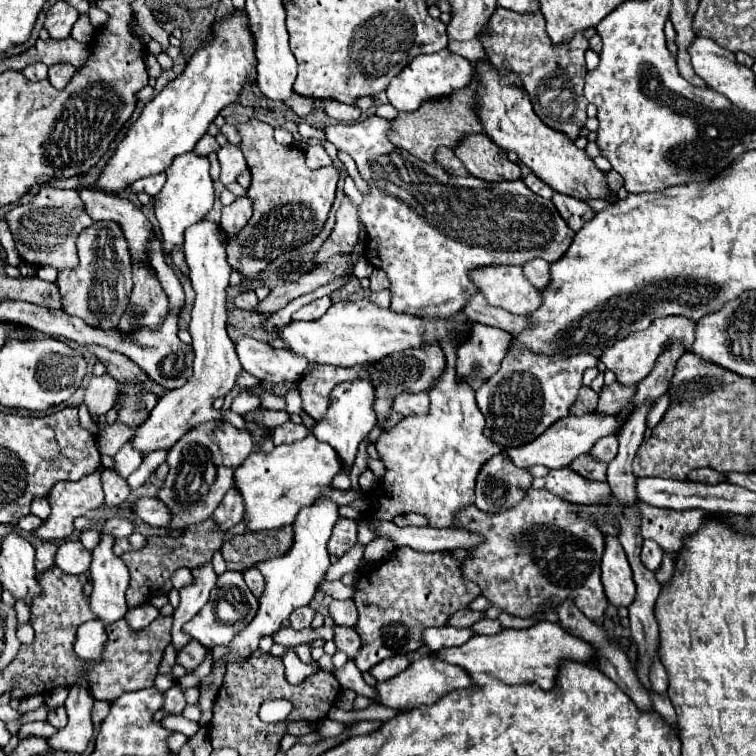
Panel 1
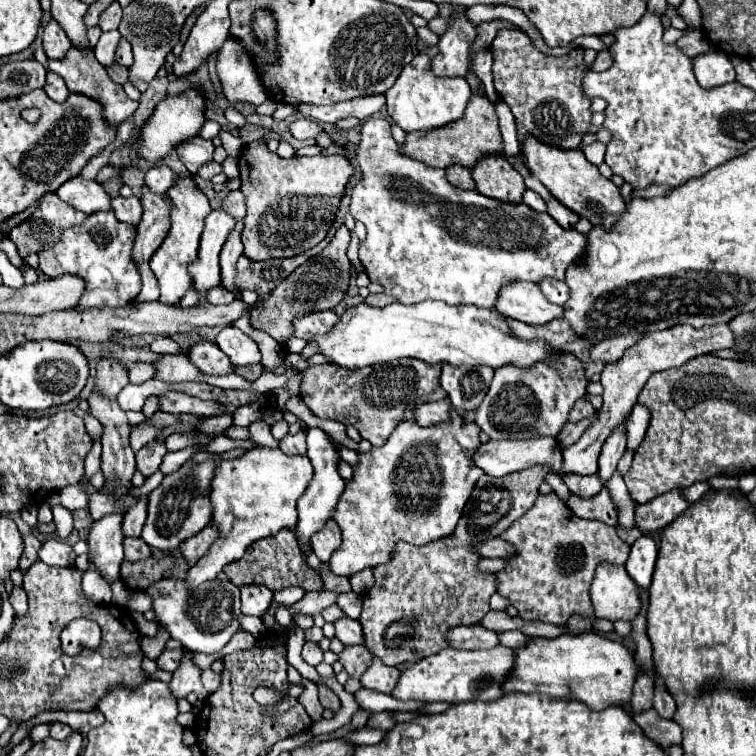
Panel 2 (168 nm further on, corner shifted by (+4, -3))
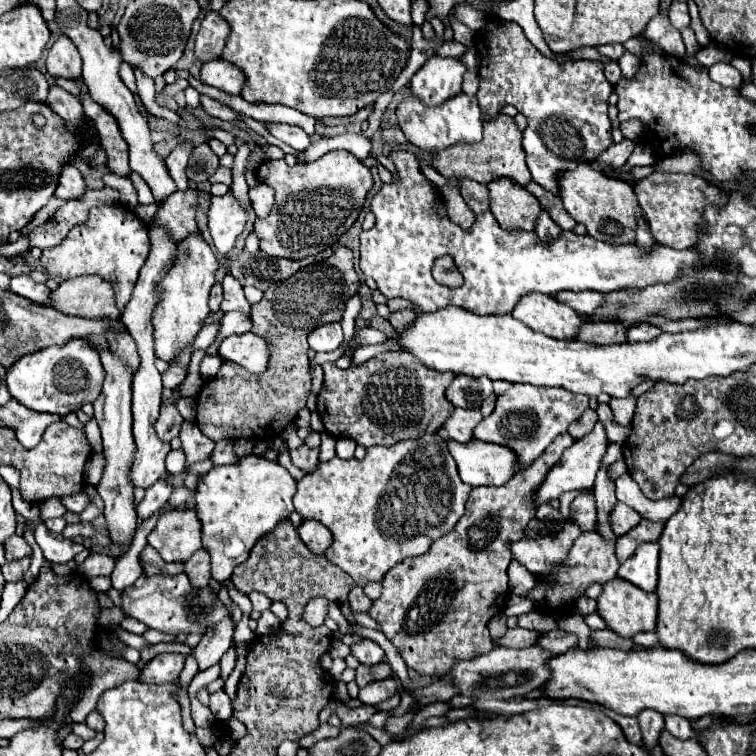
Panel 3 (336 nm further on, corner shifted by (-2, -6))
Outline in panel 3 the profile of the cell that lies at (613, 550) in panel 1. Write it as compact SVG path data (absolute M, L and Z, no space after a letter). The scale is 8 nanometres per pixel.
M616 578L610 584L604 584L604 592L598 598L598 612L606 620L610 630L614 630L622 638L632 638L638 632L650 632L656 628L658 596L646 594L634 588L634 584L626 584L626 580Z

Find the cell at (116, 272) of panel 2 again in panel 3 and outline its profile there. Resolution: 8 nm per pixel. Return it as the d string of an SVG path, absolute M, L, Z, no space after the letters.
M120 204L90 208L90 216L86 224L72 228L66 240L54 248L42 252L40 264L52 276L80 276L80 274L96 274L114 284L116 304L122 310L130 300L130 292L138 280L138 272L148 258L150 242L146 236L146 224L140 218Z

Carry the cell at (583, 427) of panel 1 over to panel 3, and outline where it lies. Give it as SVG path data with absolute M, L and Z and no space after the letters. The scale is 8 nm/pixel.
M448 440L448 452L456 460L462 482L470 486L502 486L512 478L514 456L508 448L480 440L466 444Z

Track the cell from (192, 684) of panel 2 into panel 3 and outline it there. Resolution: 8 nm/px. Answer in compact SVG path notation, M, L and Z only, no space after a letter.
M230 616L208 626L200 644L192 650L200 670L206 670L212 664L218 664L220 656L232 646L232 634L234 634L234 622Z

